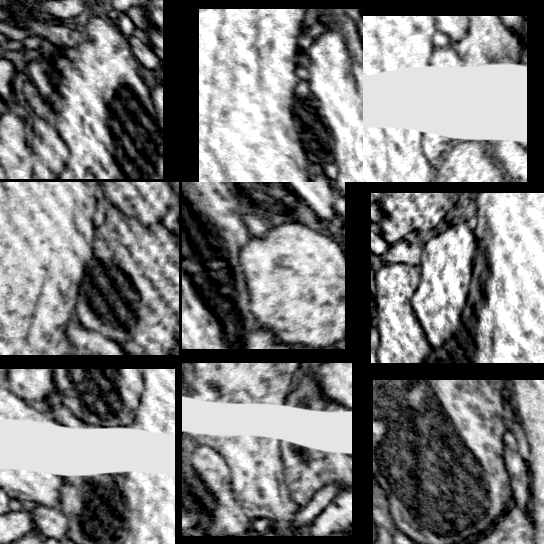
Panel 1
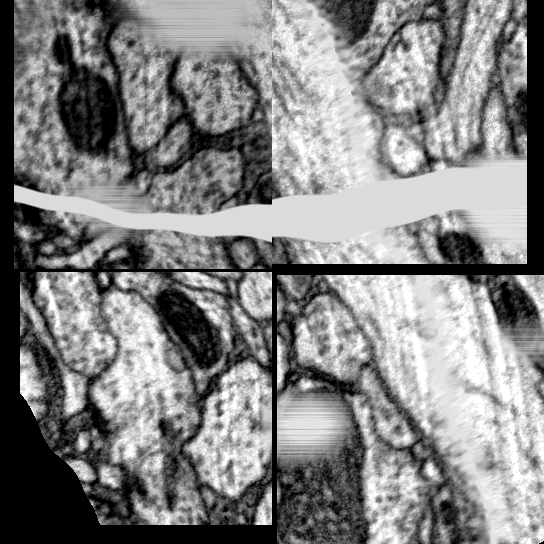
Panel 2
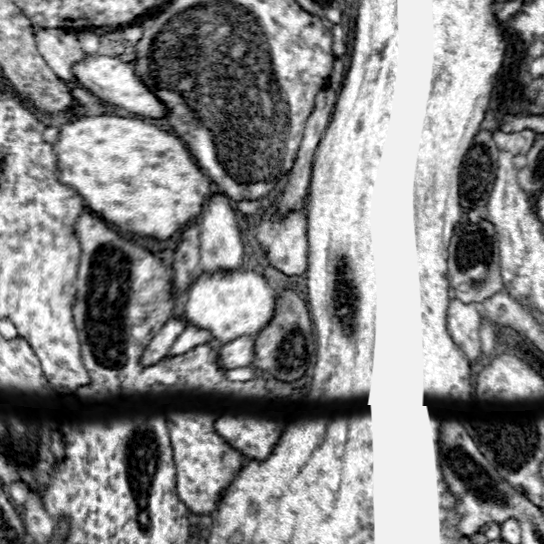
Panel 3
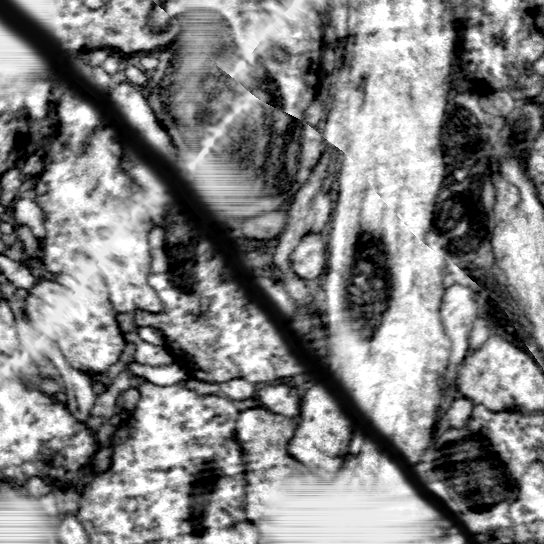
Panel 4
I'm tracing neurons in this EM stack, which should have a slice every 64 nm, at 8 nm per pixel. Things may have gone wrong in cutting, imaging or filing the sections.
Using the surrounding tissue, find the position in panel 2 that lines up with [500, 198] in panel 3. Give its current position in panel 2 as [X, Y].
[534, 283]

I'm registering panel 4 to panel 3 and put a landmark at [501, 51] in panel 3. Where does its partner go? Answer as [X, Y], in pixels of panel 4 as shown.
[457, 24]

